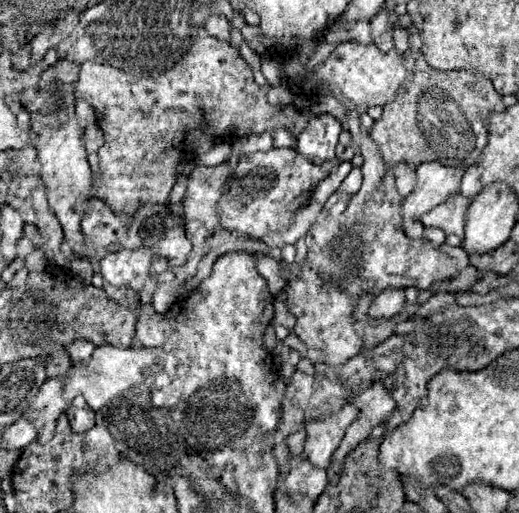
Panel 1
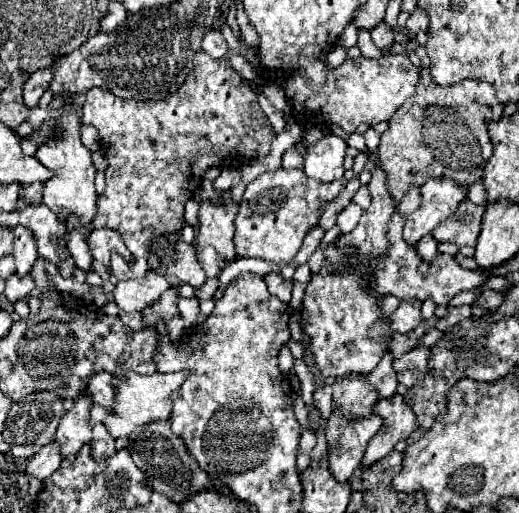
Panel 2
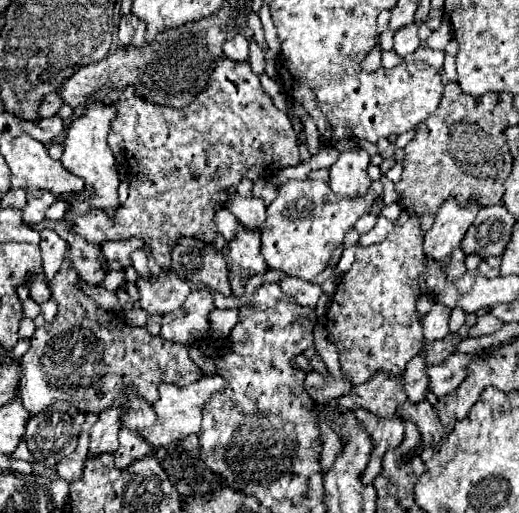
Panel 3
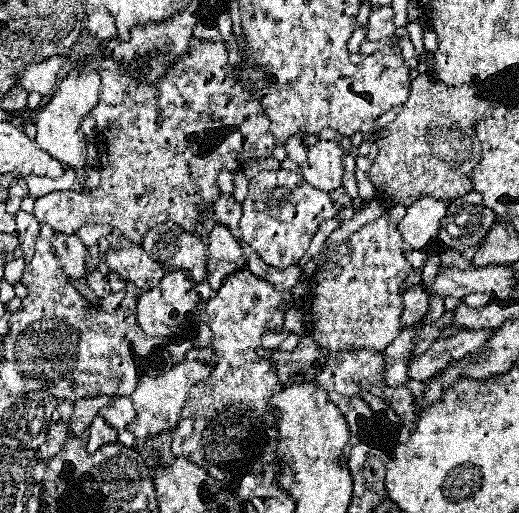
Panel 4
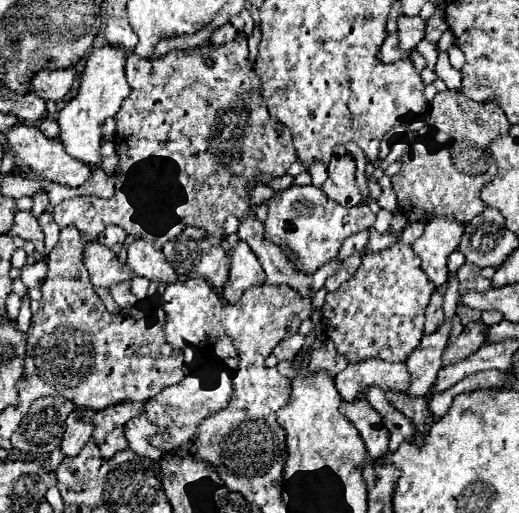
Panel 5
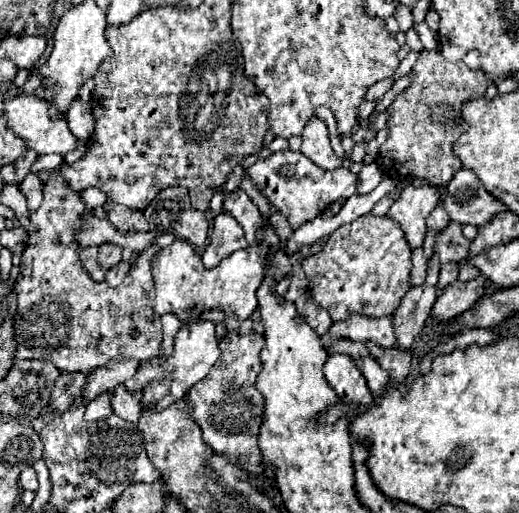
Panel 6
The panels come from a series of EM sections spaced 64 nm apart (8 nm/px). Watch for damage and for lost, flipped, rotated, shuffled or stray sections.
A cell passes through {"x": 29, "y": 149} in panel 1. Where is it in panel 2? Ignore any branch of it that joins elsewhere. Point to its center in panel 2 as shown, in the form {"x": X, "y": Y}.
{"x": 33, "y": 193}

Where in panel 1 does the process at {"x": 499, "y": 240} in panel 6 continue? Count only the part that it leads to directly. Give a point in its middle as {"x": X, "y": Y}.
{"x": 492, "y": 216}

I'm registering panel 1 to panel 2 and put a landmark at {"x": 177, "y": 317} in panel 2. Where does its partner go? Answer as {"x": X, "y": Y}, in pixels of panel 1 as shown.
{"x": 163, "y": 291}

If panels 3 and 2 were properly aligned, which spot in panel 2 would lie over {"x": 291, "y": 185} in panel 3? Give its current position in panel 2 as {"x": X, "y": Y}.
{"x": 266, "y": 174}

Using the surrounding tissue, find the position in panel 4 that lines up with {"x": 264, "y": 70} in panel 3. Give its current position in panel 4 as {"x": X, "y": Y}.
{"x": 239, "y": 59}

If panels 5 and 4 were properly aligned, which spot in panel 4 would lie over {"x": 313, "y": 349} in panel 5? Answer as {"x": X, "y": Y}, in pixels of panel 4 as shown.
{"x": 295, "y": 336}

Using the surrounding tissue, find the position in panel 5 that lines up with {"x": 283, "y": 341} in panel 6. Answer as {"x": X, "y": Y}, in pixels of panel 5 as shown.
{"x": 301, "y": 378}

